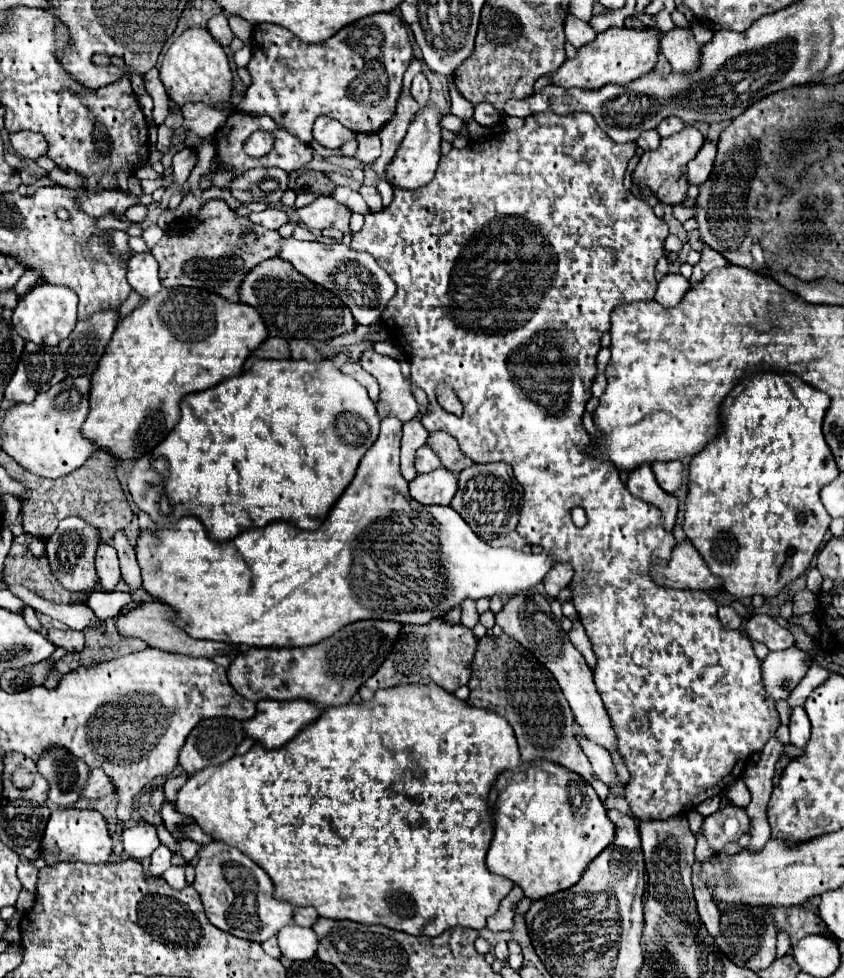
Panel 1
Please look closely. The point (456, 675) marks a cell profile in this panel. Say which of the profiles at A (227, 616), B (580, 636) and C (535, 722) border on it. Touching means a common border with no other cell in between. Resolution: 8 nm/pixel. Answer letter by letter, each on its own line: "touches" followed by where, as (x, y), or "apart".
A: touches (423, 624)
B: apart
C: touches (471, 661)

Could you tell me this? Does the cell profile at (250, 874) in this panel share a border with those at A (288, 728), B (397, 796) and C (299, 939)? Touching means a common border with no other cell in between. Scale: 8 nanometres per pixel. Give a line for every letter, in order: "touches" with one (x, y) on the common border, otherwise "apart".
A: apart
B: touches (259, 866)
C: touches (282, 927)

